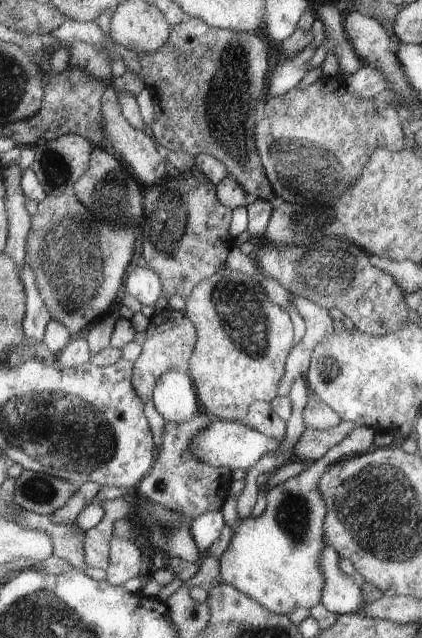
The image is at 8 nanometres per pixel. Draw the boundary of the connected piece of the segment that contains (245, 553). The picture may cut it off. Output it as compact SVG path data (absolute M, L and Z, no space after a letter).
M357 426L341 443L332 447L309 469L289 478L278 486L272 487L266 494L267 506L260 516L249 516L240 520L236 512L236 500L227 496L219 511L232 532L229 546L219 559L223 583L241 590L245 595L260 602L269 611L278 614L289 615L297 609L311 609L311 607L322 603L326 579L320 568L320 555L328 543L324 535L328 505L320 492L319 484L324 473L340 459L362 454L374 448L373 443L375 443L378 432L378 429L375 428Z

